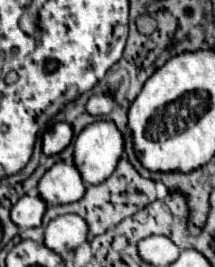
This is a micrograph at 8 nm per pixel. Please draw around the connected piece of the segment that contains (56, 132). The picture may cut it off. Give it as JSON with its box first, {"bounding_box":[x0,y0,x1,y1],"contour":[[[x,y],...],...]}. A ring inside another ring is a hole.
{"bounding_box":[43,123,73,155],"contour":[[[55,123],[53,127],[49,127],[43,135],[43,153],[45,155],[57,155],[61,153],[73,139],[73,131],[67,123]]]}

